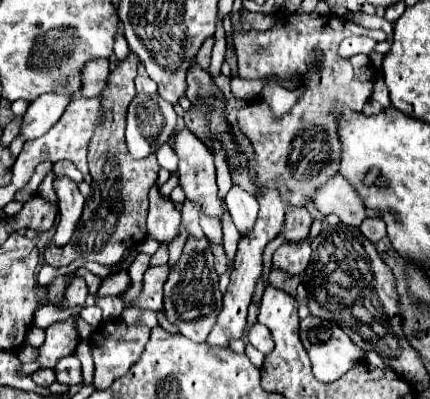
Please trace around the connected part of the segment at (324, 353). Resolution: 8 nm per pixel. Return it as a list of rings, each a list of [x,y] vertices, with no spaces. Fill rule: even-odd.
[[[307,316],[301,320],[301,342],[311,358],[313,364],[313,374],[319,382],[333,382],[339,380],[347,370],[351,370],[355,364],[365,360],[365,352],[357,348],[351,338],[331,320],[321,320],[317,316]]]

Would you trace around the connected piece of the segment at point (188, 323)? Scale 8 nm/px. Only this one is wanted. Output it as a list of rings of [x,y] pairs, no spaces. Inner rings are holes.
[[[189,238],[185,242],[183,254],[175,268],[169,272],[169,278],[165,282],[165,294],[163,294],[163,310],[167,320],[179,328],[183,336],[187,336],[193,342],[205,342],[209,332],[215,326],[217,314],[221,312],[221,290],[217,286],[219,276],[213,266],[213,254],[209,250],[207,238],[193,240]]]

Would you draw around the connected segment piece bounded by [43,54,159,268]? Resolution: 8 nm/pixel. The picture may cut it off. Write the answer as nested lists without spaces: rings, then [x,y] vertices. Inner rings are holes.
[[[131,54],[125,62],[119,62],[119,66],[111,72],[109,80],[107,80],[107,88],[101,92],[101,102],[103,108],[107,112],[107,122],[105,126],[101,126],[101,130],[97,130],[97,134],[93,136],[93,142],[89,146],[89,174],[91,174],[91,196],[87,198],[87,206],[89,212],[93,212],[97,216],[97,226],[77,226],[73,232],[73,238],[69,244],[65,246],[55,246],[53,242],[49,242],[45,246],[43,252],[43,260],[49,266],[69,266],[71,262],[99,262],[103,266],[117,266],[125,254],[125,250],[135,248],[143,242],[145,234],[145,218],[147,218],[147,210],[149,210],[149,202],[147,202],[147,192],[149,186],[155,184],[157,180],[157,172],[159,172],[159,164],[157,158],[155,162],[143,162],[137,160],[129,154],[127,146],[125,146],[125,118],[127,118],[127,108],[131,104],[131,100],[135,98],[135,86],[133,86],[133,78],[137,74],[137,56]]]

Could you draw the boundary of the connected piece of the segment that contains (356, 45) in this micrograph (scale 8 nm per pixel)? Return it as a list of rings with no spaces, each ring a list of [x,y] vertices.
[[[351,36],[351,38],[345,38],[339,46],[339,52],[349,58],[349,56],[355,56],[355,54],[371,54],[373,48],[375,48],[375,40],[373,38],[363,38],[363,36]]]

